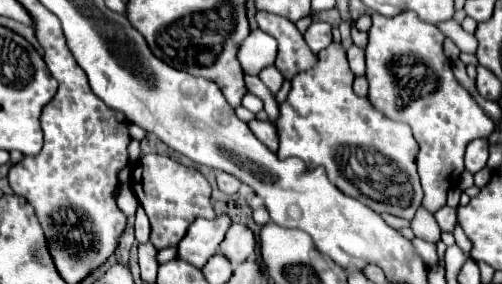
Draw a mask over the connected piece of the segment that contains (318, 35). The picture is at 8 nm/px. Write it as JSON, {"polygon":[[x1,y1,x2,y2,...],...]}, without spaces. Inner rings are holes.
{"polygon":[[314,22,310,24,310,28,304,34,304,40,308,42,310,50,314,54,318,54,320,50,324,50,326,46,332,44,332,26,326,22]]}

